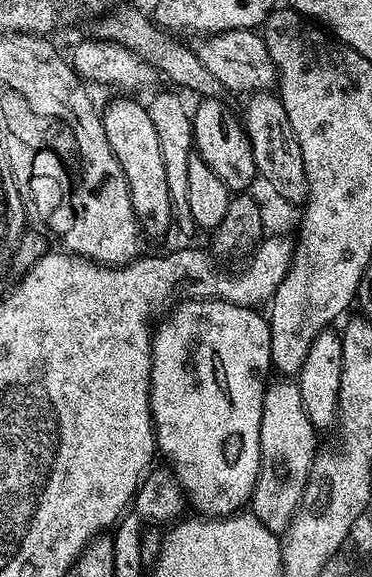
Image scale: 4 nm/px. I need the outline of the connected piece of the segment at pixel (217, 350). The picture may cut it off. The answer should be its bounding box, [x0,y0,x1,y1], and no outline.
[150,299,272,518]

